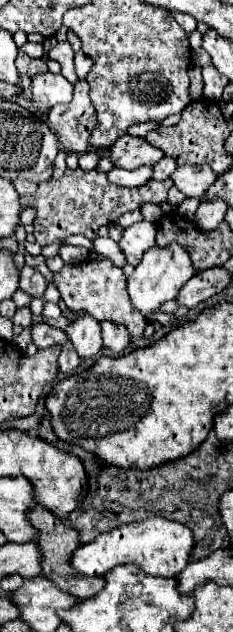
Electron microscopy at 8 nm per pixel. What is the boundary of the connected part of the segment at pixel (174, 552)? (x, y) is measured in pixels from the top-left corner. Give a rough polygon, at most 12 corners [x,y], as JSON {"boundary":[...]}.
{"boundary":[[163,517],[119,525],[75,549],[71,567],[103,575],[135,563],[175,577],[191,529]]}

